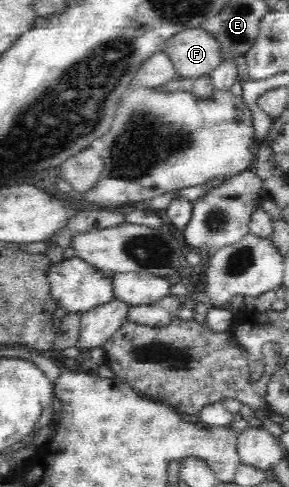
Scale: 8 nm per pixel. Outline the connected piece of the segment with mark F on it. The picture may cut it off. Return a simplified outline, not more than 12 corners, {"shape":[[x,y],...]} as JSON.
{"shape":[[181,30],[163,52],[182,80],[221,64],[220,46],[206,30]]}

